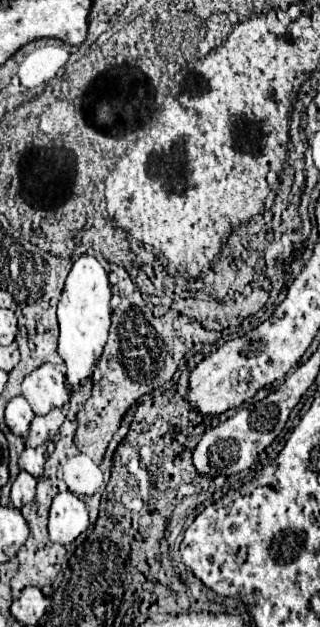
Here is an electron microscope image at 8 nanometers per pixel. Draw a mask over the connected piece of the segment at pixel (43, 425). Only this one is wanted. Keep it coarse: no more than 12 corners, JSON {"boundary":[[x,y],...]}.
{"boundary":[[61,409],[35,417],[25,443],[29,447],[51,441],[65,415]]}

